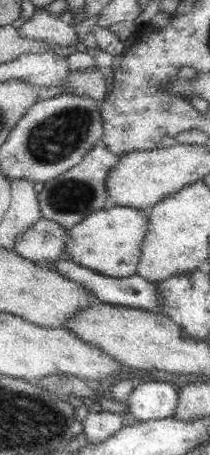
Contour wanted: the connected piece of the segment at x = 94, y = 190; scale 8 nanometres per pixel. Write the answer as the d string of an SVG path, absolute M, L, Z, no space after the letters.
M101 141L97 142L75 167L45 183L44 190L39 192L39 206L43 218L59 223L69 231L82 223L91 213L109 207L111 203L105 183L109 173L119 165L119 161L120 156L110 152Z

